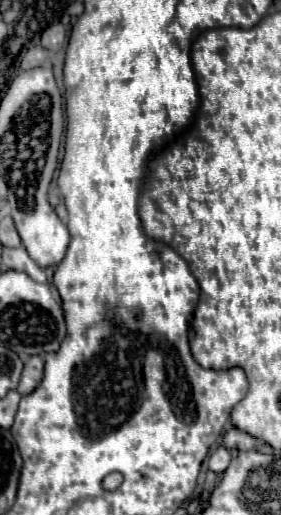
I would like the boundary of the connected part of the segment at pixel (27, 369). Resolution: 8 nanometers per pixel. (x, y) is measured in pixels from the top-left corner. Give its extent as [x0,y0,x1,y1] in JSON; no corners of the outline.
[17,357,43,395]

